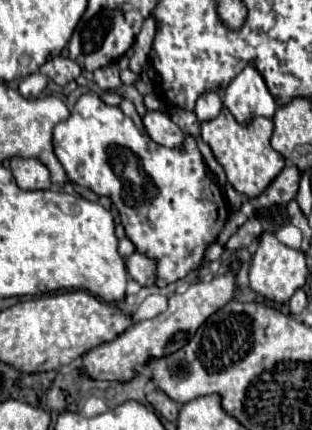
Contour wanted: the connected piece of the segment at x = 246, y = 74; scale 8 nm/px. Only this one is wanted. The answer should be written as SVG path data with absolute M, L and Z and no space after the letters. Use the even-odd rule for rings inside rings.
M248 65L224 91L224 105L238 123L248 123L252 117L272 117L276 101L270 95L262 73Z

